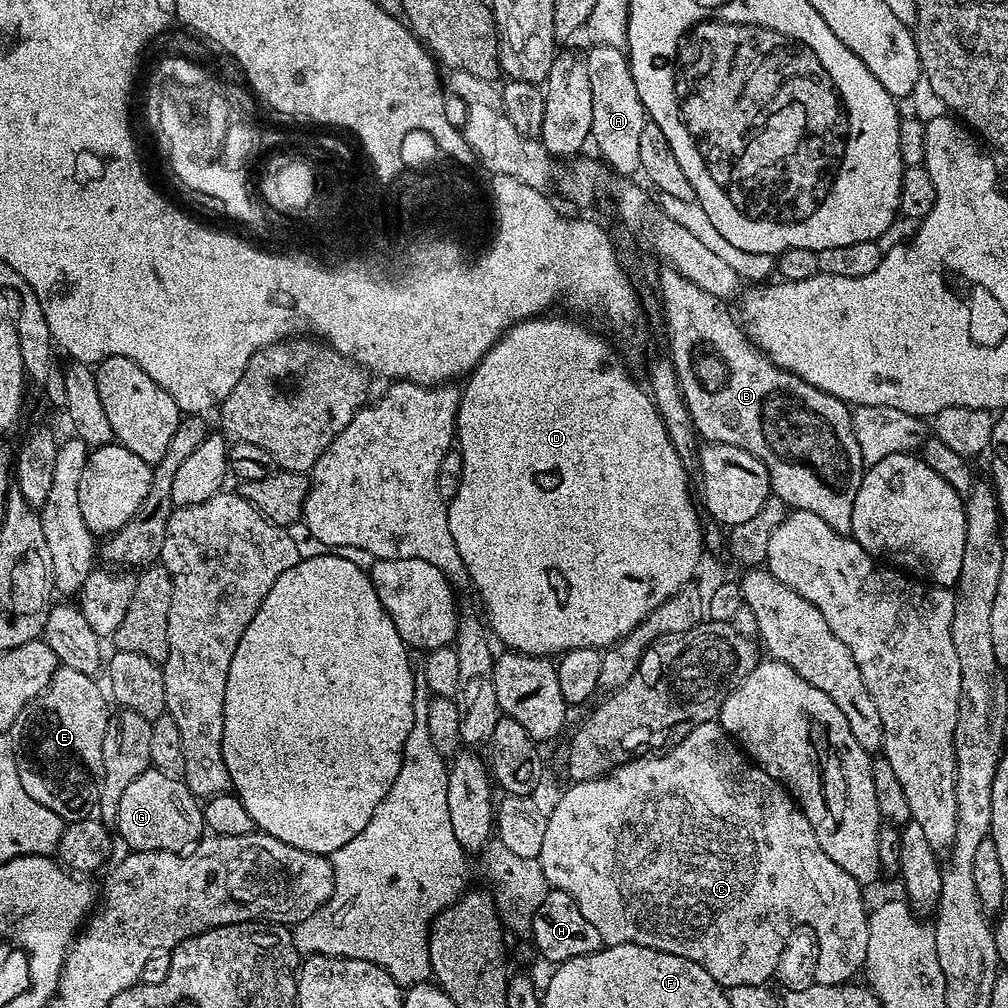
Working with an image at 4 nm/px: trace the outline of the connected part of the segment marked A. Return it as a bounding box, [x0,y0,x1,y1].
[586,44,646,177]

